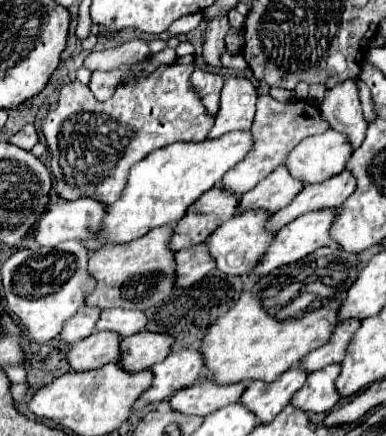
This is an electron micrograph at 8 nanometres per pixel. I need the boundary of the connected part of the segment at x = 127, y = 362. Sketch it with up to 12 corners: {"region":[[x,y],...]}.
{"region":[[138,332],[120,340],[118,364],[148,370],[170,354],[170,334]]}

